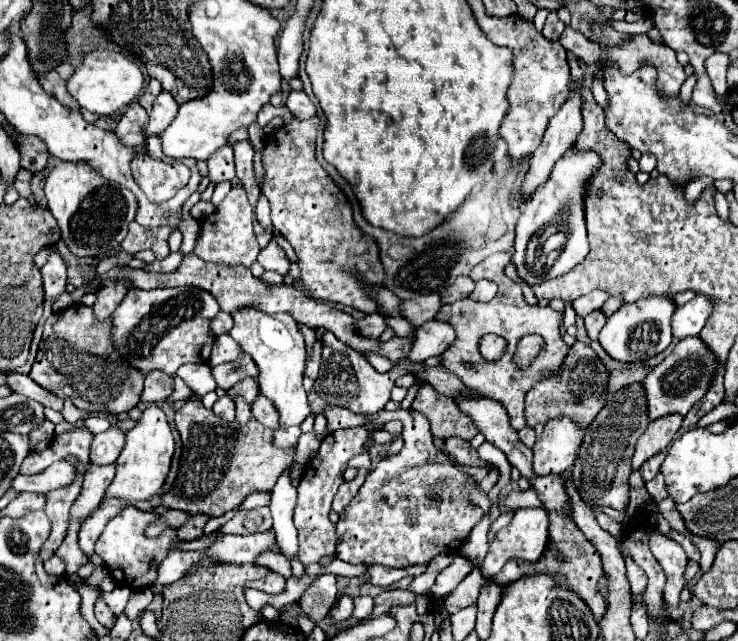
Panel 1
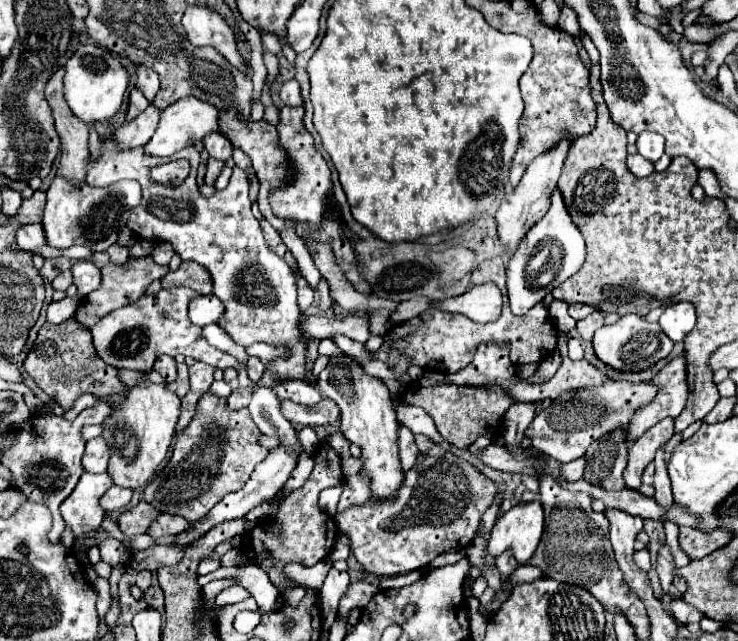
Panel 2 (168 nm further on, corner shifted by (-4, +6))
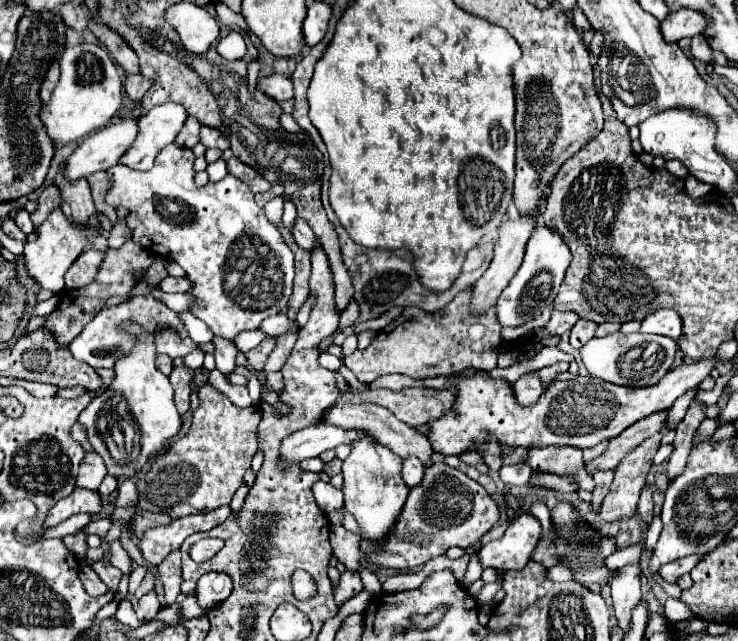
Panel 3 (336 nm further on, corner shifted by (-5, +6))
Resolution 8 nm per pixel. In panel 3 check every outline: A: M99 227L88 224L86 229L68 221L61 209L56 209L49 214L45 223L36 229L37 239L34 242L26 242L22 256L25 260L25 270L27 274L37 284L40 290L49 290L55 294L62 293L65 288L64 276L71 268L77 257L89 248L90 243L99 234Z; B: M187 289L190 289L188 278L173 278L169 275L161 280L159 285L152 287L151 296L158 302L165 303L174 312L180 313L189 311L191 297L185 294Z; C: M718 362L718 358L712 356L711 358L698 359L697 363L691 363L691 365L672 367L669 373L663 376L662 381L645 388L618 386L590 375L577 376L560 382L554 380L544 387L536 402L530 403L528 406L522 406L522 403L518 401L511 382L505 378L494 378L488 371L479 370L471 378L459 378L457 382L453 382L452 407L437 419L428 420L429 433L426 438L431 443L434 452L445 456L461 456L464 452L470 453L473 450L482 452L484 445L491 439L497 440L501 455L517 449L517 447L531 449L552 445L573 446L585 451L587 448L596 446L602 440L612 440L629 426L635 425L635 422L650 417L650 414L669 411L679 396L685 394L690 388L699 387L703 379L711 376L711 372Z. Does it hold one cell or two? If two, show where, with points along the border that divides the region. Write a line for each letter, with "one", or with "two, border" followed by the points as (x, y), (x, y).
A: one
B: two, border (157, 285), (167, 292), (184, 293)
C: one

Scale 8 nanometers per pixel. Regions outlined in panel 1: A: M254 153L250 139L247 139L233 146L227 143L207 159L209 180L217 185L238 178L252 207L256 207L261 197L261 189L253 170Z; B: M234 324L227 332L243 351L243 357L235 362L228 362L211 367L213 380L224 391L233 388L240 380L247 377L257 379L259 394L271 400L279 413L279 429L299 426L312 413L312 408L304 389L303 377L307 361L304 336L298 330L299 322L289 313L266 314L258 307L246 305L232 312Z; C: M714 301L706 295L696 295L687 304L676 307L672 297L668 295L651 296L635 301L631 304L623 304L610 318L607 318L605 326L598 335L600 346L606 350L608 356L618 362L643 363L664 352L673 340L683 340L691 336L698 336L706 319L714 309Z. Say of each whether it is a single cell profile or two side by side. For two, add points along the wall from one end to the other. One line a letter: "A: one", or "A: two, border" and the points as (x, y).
A: two, border (233, 146), (233, 162), (235, 177)
B: two, border (243, 353), (253, 361), (257, 368), (257, 378)
C: two, border (676, 307), (673, 310), (669, 323), (672, 337)

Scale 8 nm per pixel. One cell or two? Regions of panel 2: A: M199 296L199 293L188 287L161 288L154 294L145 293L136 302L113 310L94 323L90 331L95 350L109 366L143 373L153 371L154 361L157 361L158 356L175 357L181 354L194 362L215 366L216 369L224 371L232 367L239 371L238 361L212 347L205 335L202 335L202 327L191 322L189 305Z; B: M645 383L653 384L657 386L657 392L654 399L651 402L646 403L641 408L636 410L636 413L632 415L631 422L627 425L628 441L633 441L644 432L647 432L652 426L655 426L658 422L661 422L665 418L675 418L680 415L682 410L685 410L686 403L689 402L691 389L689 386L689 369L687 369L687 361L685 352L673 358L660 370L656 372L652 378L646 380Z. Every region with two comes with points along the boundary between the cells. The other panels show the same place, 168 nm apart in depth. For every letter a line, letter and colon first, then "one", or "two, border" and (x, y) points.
A: one
B: one

